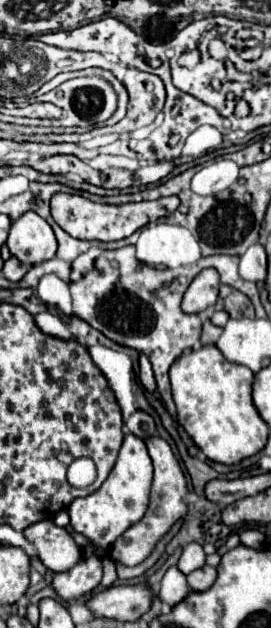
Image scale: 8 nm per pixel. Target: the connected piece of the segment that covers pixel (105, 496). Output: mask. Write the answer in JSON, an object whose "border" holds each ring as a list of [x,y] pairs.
{"border":[[[128,434],[122,442],[116,464],[108,474],[108,478],[104,480],[104,484],[94,494],[76,498],[68,506],[70,526],[74,528],[74,532],[86,536],[88,550],[94,550],[94,548],[110,550],[118,536],[122,536],[132,524],[142,520],[148,508],[150,482],[152,482],[152,460],[148,456],[146,444],[142,438]]]}

